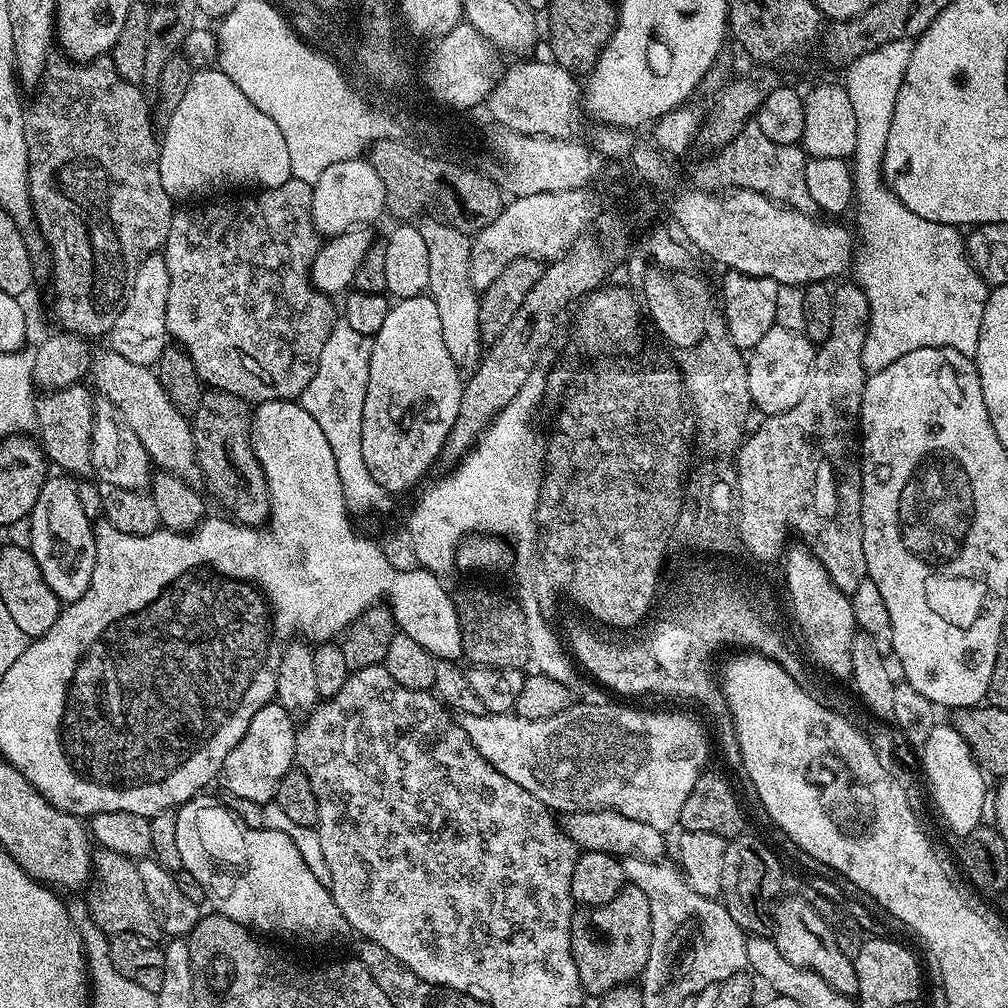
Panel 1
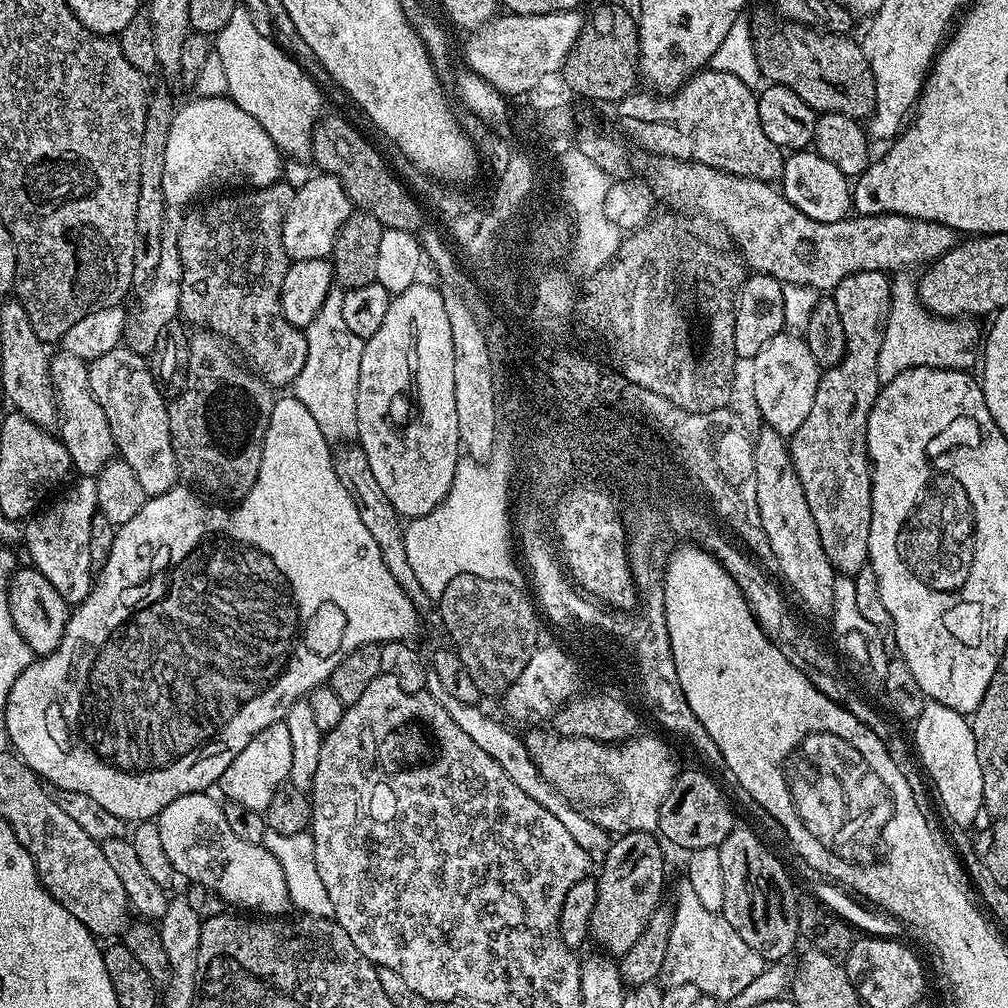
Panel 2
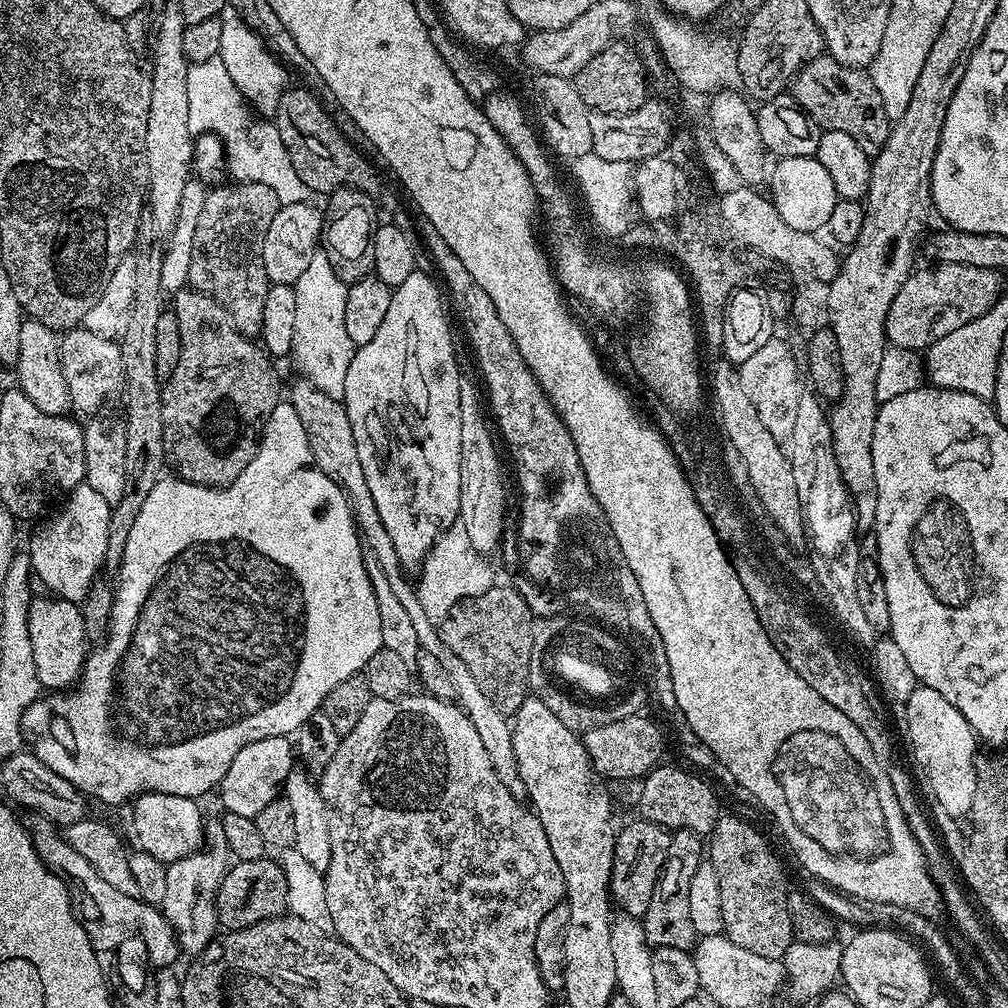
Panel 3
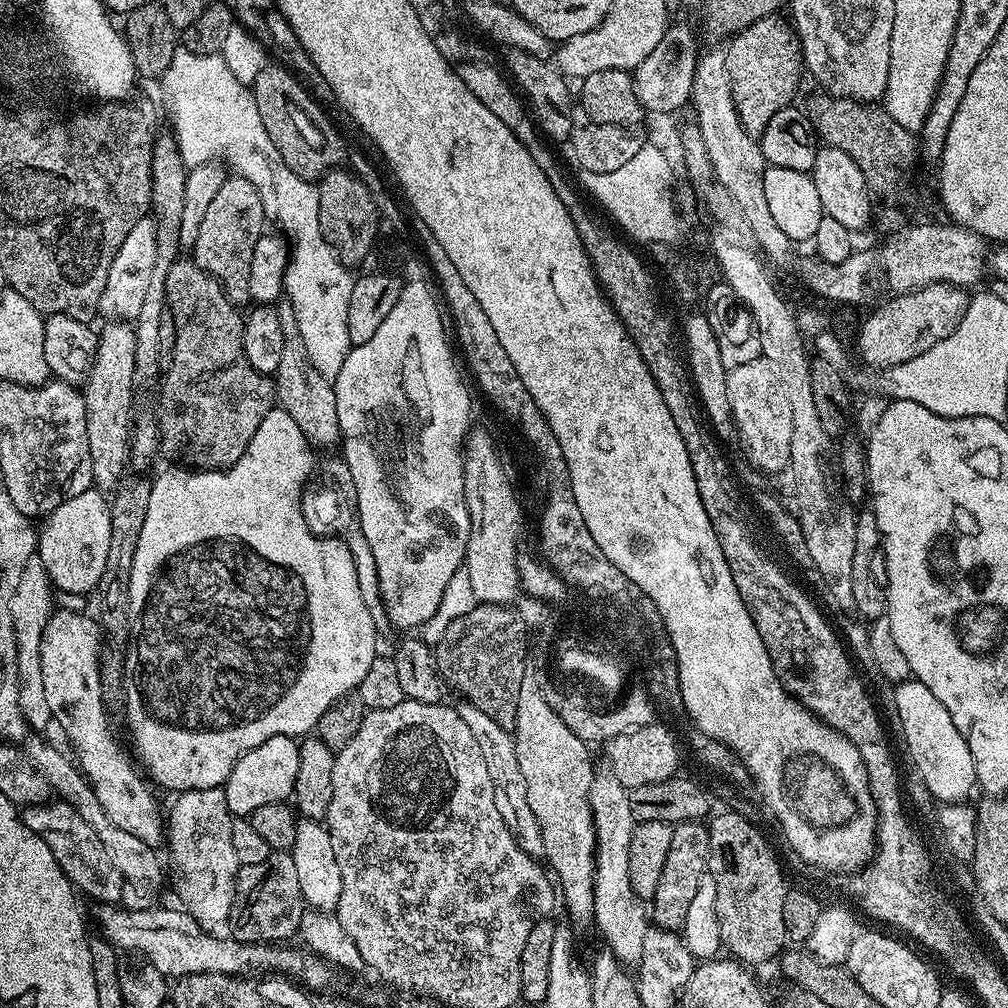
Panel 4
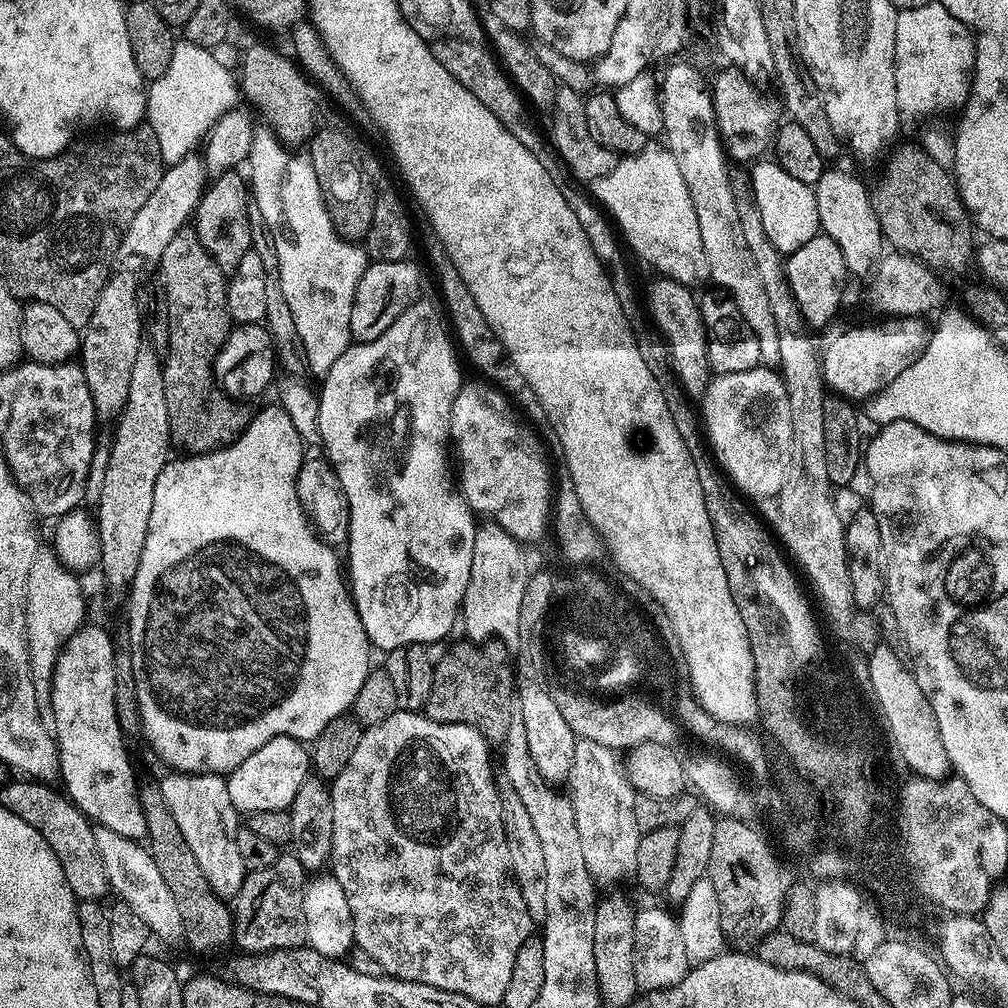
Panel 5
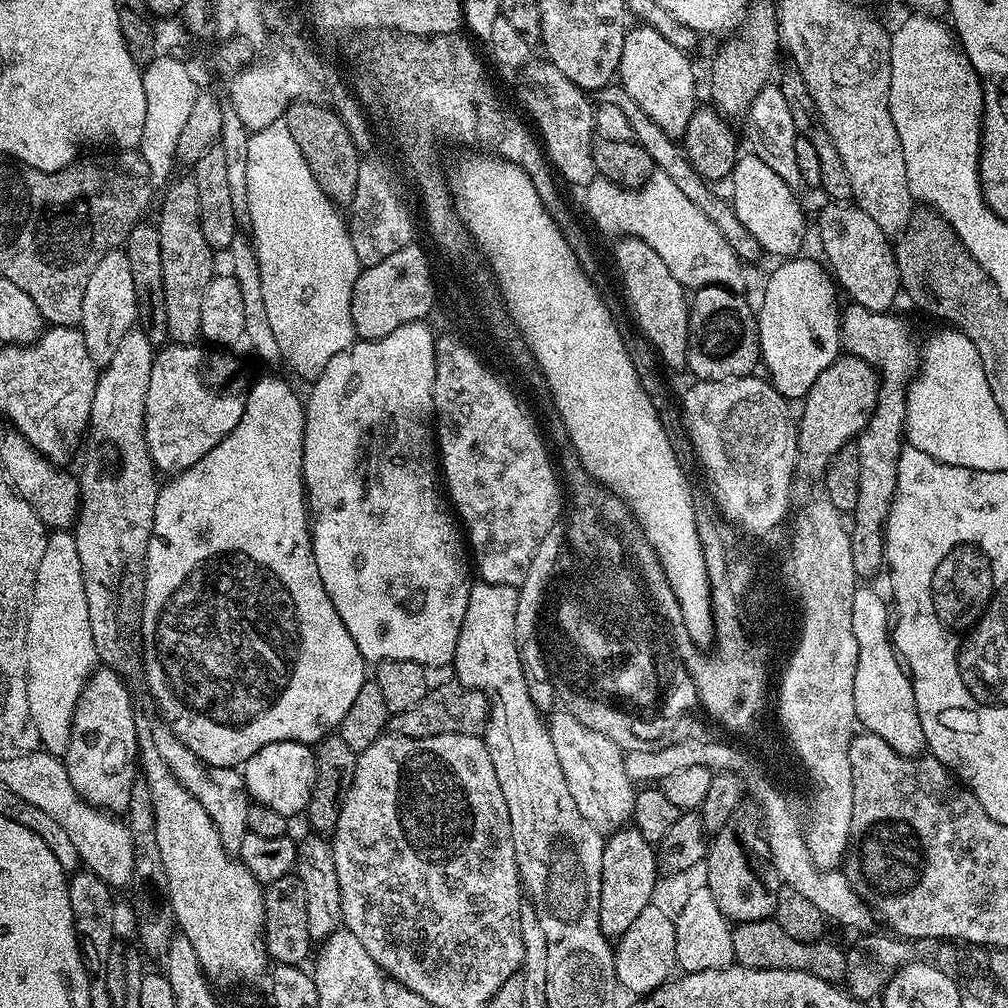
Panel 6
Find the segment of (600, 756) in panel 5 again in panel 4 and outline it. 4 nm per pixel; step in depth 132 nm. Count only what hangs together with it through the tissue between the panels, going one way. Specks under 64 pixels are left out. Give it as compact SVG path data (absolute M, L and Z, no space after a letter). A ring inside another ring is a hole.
M607 770L597 771L590 786L590 806L596 831L596 869L594 870L594 908L596 918L594 928L600 931L605 940L607 951L613 952L625 966L639 965L642 958L642 941L646 938L646 930L650 926L650 912L646 902L634 894L634 886L630 886L630 838L637 826L637 820L630 810L629 789L621 786L618 778Z

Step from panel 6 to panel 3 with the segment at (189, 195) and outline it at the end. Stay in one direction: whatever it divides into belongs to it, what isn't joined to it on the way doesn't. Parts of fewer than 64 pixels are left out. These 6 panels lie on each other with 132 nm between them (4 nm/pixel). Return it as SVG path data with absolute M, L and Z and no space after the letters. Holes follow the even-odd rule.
M191 286L175 293L170 308L176 313L181 335L181 354L178 364L161 390L162 438L165 439L167 463L176 467L175 475L191 484L215 490L227 488L250 466L254 454L260 449L264 424L274 406L282 402L280 376L267 351L253 337L244 336L232 324L228 312L217 300Z

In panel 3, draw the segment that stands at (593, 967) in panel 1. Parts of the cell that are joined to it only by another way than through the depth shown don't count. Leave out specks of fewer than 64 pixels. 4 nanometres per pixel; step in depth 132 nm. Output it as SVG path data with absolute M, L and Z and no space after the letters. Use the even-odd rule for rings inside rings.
M636 818L633 824L617 831L610 891L615 907L623 915L642 918L646 914L646 906L650 906L650 898L654 898L654 886L666 862L666 850L670 850L671 837L669 829L643 818Z

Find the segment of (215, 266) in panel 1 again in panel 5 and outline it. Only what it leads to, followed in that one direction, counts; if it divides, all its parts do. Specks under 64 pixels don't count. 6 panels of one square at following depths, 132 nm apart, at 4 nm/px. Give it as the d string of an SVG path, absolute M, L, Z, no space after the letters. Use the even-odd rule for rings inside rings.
M236 170L221 172L216 181L209 183L204 189L202 198L196 204L194 227L202 246L218 262L225 274L230 274L242 262L243 256L252 251L252 235L250 220L247 216L249 199L246 197L246 180L240 177ZM245 196L245 198L244 198Z

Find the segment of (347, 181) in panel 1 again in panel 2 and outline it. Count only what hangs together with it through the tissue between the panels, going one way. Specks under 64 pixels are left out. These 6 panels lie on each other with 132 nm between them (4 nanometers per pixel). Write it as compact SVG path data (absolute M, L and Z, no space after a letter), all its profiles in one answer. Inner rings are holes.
M327 174L315 175L296 188L294 202L290 202L290 210L286 212L282 226L282 242L292 260L331 257L336 236L354 211L352 199L338 178Z

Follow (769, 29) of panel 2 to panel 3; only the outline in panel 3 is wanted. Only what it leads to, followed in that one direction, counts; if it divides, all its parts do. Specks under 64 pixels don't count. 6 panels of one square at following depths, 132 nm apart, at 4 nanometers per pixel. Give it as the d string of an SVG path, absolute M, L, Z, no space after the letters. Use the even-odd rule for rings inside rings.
M821 54L814 57L808 65L805 63L790 85L790 95L799 102L801 110L807 112L820 129L842 130L850 134L870 158L880 153L892 129L893 121L889 120L886 114L886 106L882 106L882 94L878 94L878 86L874 86L871 75L863 68L848 68L833 56Z

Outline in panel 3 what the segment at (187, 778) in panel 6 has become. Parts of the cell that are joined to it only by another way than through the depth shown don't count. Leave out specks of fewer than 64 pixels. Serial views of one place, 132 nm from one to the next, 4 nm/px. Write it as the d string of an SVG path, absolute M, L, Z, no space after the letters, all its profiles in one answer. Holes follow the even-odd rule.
M209 819L204 825L206 843L199 852L191 852L180 860L167 865L166 898L162 911L176 934L176 943L185 957L195 958L217 935L216 891L230 867L230 853L226 846L226 834L222 834L219 819Z

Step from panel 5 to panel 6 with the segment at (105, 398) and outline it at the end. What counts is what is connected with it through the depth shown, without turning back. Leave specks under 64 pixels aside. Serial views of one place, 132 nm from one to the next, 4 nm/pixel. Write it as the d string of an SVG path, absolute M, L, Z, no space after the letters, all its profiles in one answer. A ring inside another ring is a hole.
M127 251L107 252L94 266L90 283L86 285L86 298L82 298L82 318L78 325L84 334L86 350L98 366L108 364L118 351L118 342L137 323L138 309L134 294L134 277L130 274L130 258Z

